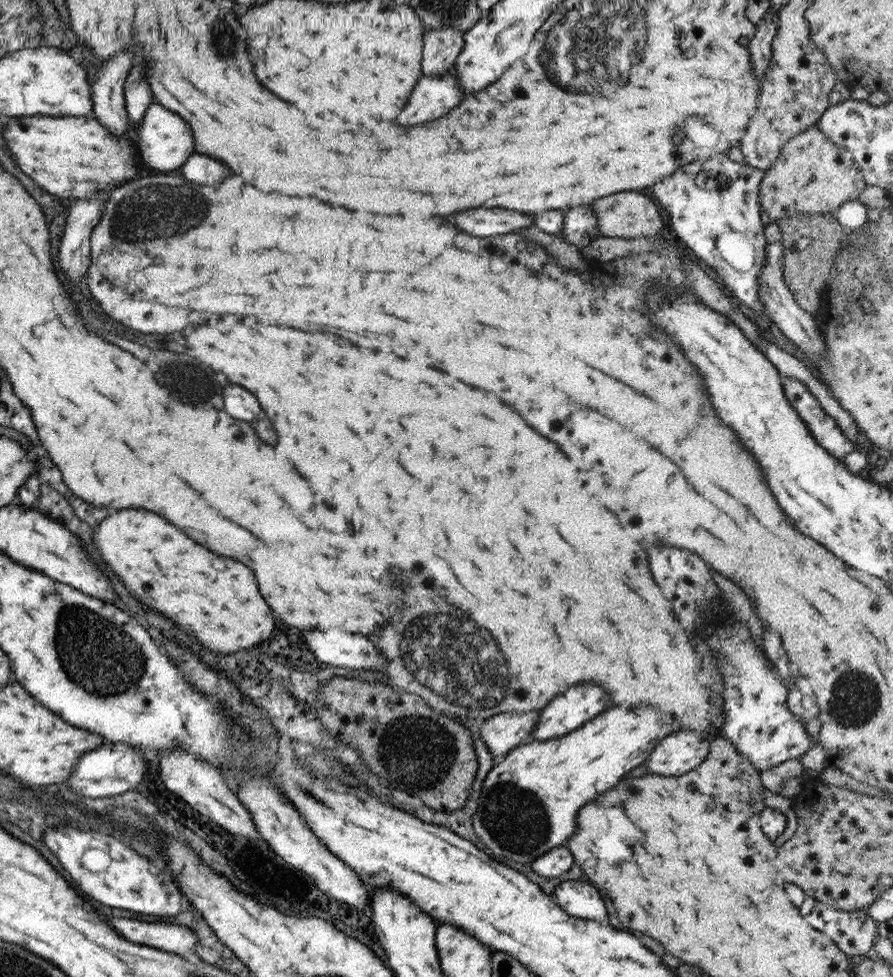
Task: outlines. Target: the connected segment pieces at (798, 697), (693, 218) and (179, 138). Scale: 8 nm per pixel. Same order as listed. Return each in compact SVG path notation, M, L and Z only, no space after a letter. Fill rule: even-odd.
M792 676L791 683L788 686L787 711L803 724L805 727L811 719L818 717L818 709L816 706L816 698L811 691L809 683L805 678L800 676Z
M716 154L704 161L689 161L671 176L651 185L653 198L669 216L670 231L699 260L721 278L727 295L737 297L757 314L764 314L758 300L758 278L765 264L764 218L757 204L762 171L735 163L726 154Z
M149 103L140 122L132 128L132 135L136 157L143 170L151 170L151 172L175 170L194 153L193 136L187 122L181 120L177 114L161 108L159 104Z

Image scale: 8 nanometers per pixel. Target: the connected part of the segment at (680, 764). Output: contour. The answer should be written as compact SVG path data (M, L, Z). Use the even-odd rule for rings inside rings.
M677 731L659 740L642 764L655 776L681 776L701 764L709 753L712 736L703 731Z

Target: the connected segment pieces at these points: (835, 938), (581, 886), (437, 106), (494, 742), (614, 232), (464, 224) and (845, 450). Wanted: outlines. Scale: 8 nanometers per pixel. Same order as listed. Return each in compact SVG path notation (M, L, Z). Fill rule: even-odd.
M805 897L798 906L798 913L819 932L827 935L847 956L852 959L871 955L873 937L876 935L876 923L871 920L866 911L838 911L811 897Z
M566 880L560 882L549 894L550 899L563 912L575 918L607 922L603 900L589 882Z
M449 70L442 75L421 76L413 86L409 100L401 114L397 116L397 124L413 126L435 120L447 114L451 108L461 105L462 92L458 85L458 76Z
M539 711L497 714L481 723L480 735L496 762L507 752L531 738L531 731L539 719Z
M619 192L603 196L589 204L595 214L599 236L615 238L657 237L663 231L663 218L657 206L641 192Z
M473 208L453 216L451 220L459 230L471 236L495 236L495 234L517 233L533 224L529 214L519 214L501 208Z
M783 376L781 386L785 398L821 448L824 448L836 459L855 450L854 444L851 444L841 434L841 429L835 420L821 408L817 399L802 382L791 376Z

